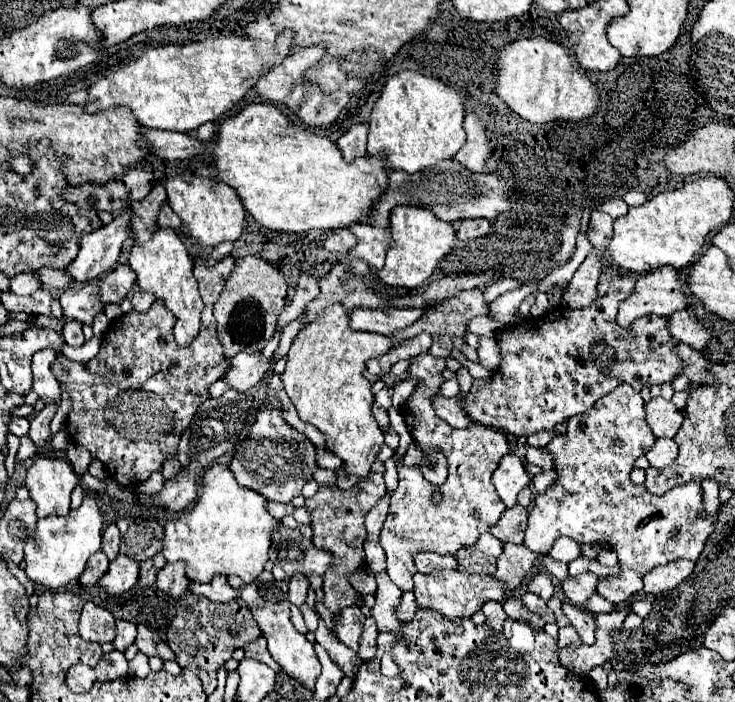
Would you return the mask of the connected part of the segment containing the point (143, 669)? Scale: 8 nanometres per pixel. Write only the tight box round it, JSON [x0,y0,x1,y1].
[128,652,150,678]

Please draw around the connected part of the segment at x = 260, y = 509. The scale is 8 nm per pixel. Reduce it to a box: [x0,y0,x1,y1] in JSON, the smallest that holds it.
[162,464,278,584]

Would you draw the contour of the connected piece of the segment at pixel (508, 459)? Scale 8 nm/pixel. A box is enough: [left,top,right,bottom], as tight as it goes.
[492,452,530,508]

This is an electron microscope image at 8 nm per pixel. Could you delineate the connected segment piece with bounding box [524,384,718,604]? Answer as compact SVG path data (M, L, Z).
M620 384L610 394L602 396L590 408L590 412L570 418L566 434L554 436L546 446L554 456L554 470L558 472L558 478L546 492L536 496L536 506L532 508L528 518L524 544L536 554L548 554L554 540L558 540L560 536L568 536L580 544L608 544L618 554L620 576L600 578L596 590L602 598L606 598L612 604L622 604L632 594L640 592L642 578L652 568L680 558L698 560L718 520L718 514L708 514L704 510L700 484L692 482L684 486L674 486L661 496L650 494L640 484L632 484L630 472L636 458L646 454L654 446L654 442L656 438L644 418L644 400L636 390L632 390L630 384Z

